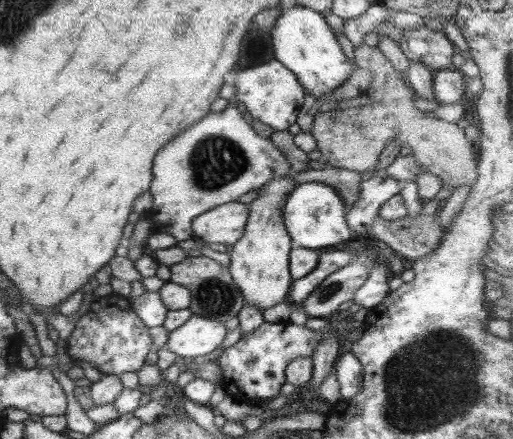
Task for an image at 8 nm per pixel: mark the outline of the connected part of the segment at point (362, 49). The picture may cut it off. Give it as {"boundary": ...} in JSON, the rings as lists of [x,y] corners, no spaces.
{"boundary":[[[361,43],[354,50],[355,62],[358,68],[366,68],[372,72],[372,81],[370,87],[365,90],[365,95],[370,97],[369,104],[344,109],[329,110],[318,112],[315,115],[310,129],[310,134],[316,140],[317,150],[320,151],[321,157],[327,166],[344,168],[358,173],[364,171],[375,172],[378,167],[378,157],[390,144],[392,140],[398,140],[400,145],[409,145],[412,154],[424,171],[439,177],[446,185],[458,189],[462,185],[472,185],[478,179],[479,169],[477,168],[477,146],[472,145],[466,138],[464,129],[457,124],[442,121],[438,117],[432,117],[430,112],[420,111],[415,105],[415,91],[407,83],[407,75],[398,71],[392,65],[391,61],[380,51],[379,47],[368,46]]]}

